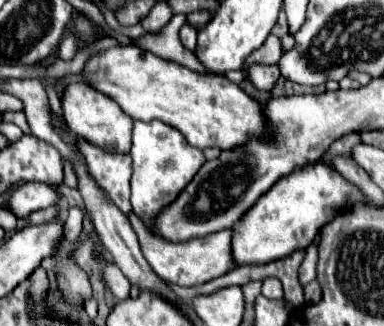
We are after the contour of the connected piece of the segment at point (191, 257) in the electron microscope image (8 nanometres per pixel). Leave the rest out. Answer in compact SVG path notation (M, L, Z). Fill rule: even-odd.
M133 211L128 217L138 236L144 257L148 259L148 263L156 271L156 275L160 275L164 281L178 283L184 287L196 287L196 285L206 283L208 279L216 279L216 277L228 273L232 267L236 267L236 261L232 257L232 229L218 231L218 233L212 233L206 237L196 237L190 241L182 241L182 243L170 243L166 239L158 239L156 235L149 233Z

